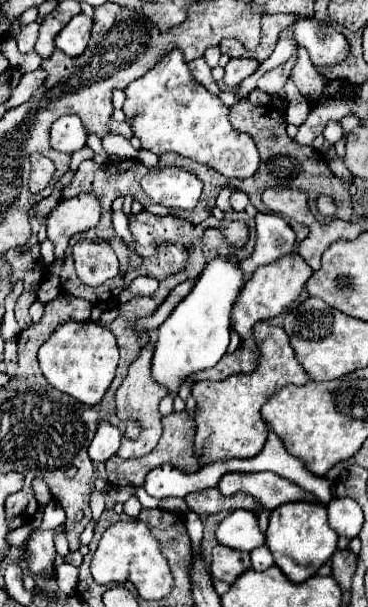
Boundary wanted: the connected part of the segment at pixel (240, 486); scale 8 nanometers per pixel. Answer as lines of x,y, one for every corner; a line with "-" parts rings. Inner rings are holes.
226,473
222,475
218,489
224,495
234,495
236,491
244,491
254,499
258,499
268,511
290,501
320,503
314,493
302,491
296,483
290,483
288,479
274,473

